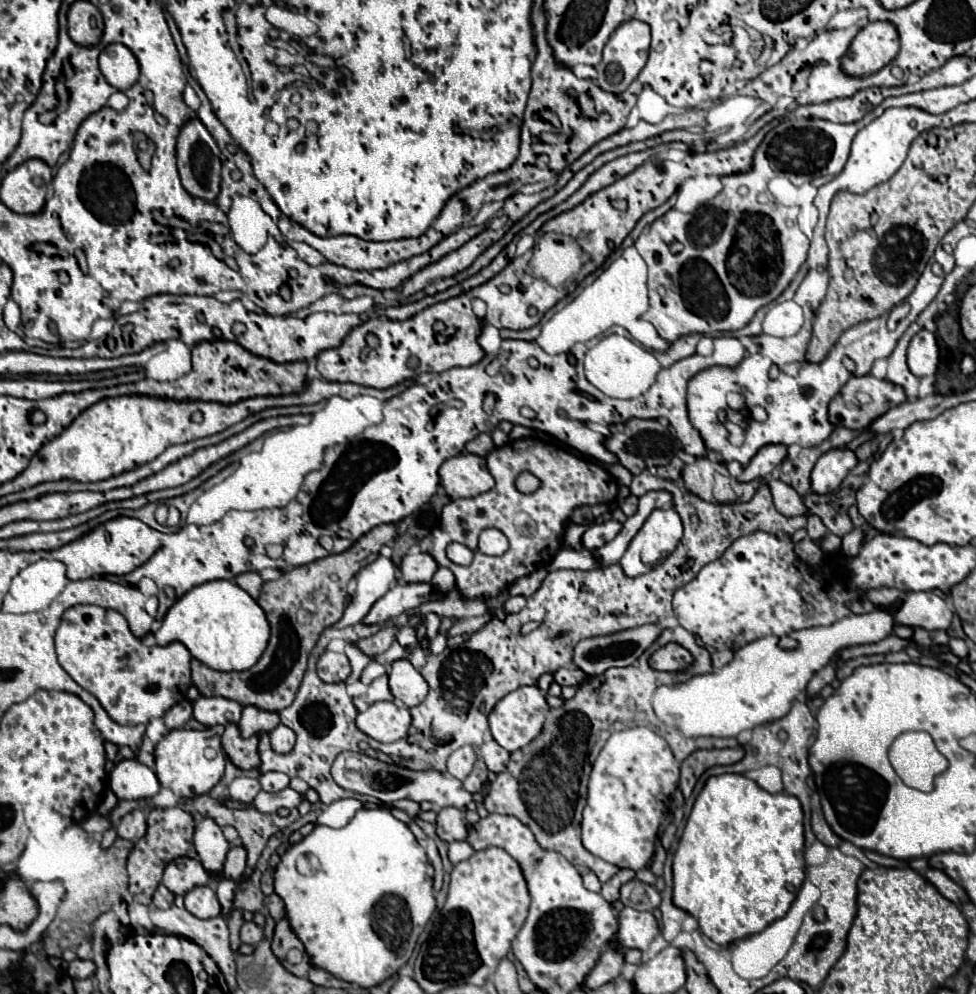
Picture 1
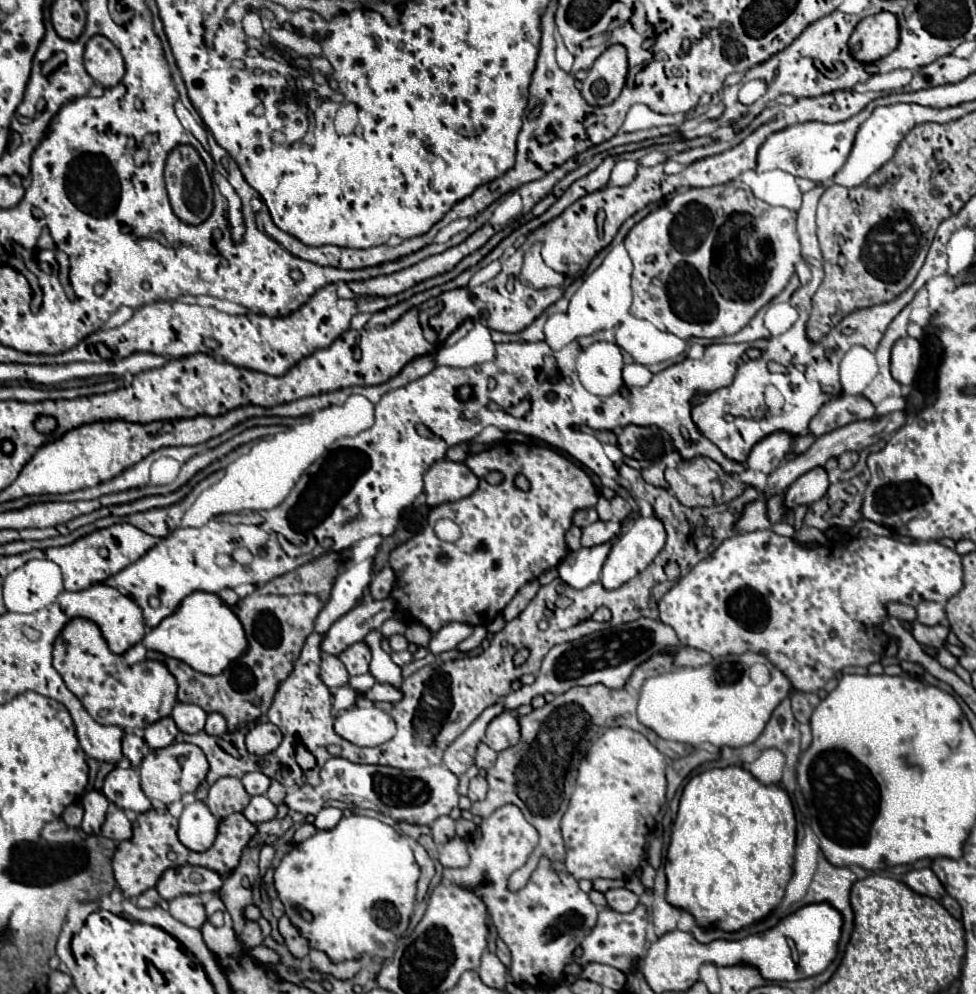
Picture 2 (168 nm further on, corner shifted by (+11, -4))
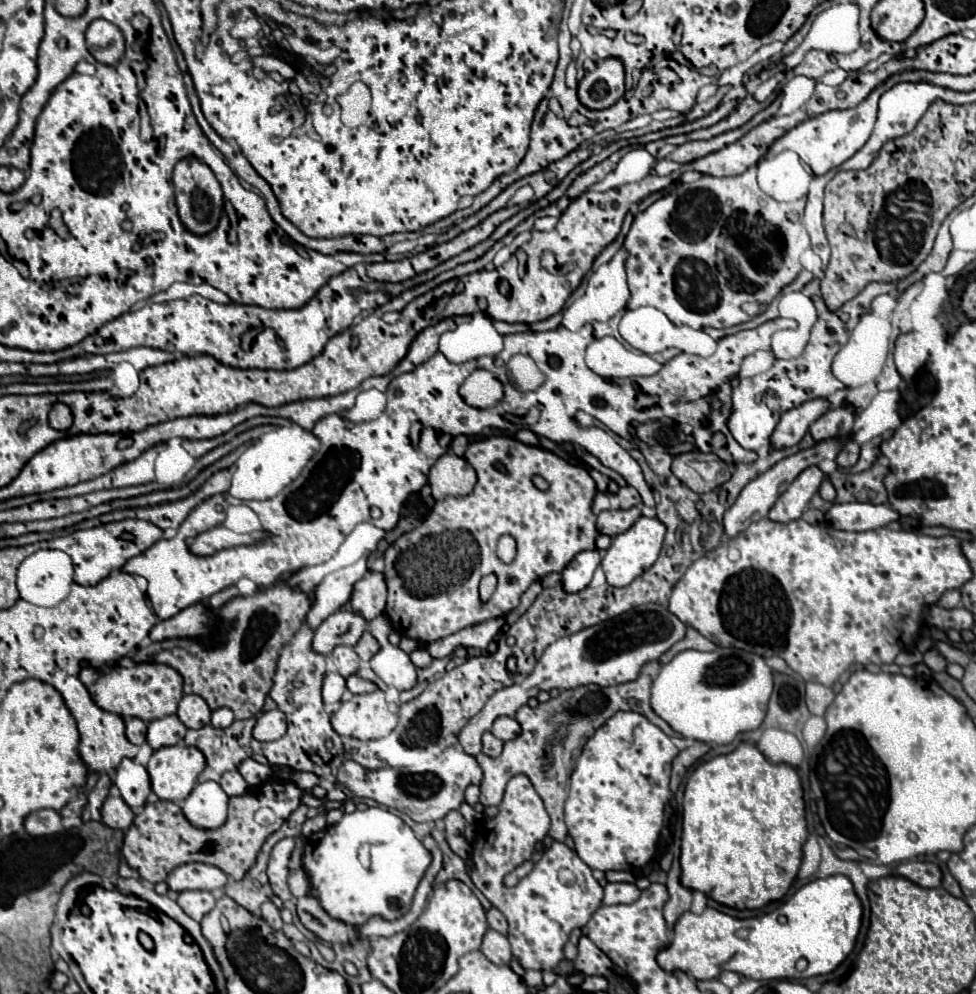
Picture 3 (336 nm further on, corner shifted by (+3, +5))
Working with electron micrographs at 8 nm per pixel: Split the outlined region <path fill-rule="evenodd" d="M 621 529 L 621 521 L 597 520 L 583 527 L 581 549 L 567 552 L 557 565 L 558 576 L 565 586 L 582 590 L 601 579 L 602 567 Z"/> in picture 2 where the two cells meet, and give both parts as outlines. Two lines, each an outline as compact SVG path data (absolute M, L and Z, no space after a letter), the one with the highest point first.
M612 518L610 521L597 520L587 527L583 527L582 531L582 547L594 547L601 543L615 541L618 532L621 529L621 521Z
M613 542L567 552L557 565L559 579L565 586L578 590L585 589L591 583L597 583L601 579L602 567L610 554Z

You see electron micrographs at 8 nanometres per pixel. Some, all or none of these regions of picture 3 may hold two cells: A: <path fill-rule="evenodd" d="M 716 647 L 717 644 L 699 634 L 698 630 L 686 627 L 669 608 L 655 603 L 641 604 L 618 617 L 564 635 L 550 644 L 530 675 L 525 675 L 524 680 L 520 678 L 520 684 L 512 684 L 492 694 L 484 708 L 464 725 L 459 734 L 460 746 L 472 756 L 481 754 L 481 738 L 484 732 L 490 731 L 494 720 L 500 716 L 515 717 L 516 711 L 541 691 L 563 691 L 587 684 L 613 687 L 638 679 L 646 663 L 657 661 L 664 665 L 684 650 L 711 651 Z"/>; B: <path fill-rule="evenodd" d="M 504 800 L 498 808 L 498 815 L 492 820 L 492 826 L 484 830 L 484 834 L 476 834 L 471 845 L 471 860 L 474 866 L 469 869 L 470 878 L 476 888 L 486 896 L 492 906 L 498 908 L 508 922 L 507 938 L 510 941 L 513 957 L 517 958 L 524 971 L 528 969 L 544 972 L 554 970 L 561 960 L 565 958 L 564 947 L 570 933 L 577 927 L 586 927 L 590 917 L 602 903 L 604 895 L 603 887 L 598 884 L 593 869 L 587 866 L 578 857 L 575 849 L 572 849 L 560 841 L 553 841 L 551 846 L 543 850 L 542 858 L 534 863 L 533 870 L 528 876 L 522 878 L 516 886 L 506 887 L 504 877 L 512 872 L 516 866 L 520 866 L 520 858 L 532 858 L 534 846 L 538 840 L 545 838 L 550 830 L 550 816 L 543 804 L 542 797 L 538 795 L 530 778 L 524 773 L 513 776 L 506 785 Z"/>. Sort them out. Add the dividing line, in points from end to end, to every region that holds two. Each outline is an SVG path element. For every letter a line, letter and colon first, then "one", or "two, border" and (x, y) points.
A: two, border (687, 627), (683, 636), (657, 661)
B: one

